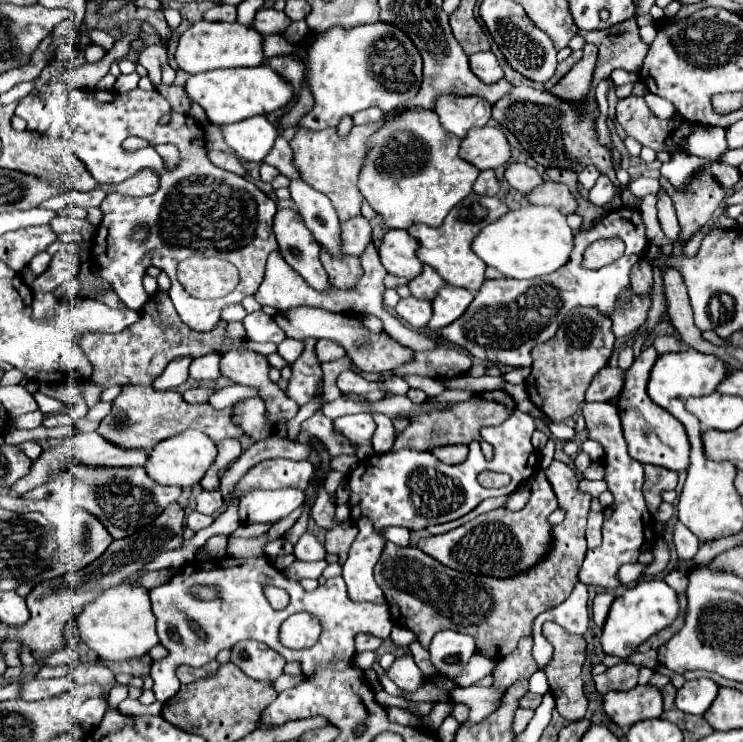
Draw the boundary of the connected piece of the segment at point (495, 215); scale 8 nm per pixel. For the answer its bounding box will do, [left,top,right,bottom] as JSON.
[408,194,508,292]

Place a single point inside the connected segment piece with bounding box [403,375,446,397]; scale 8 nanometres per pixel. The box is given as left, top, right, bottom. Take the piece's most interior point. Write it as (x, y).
(432, 387)

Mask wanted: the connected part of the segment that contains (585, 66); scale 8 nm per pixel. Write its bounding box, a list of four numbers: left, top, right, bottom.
[548,44,598,104]

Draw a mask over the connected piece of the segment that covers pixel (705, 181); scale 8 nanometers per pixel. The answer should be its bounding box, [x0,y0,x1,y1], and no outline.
[660,172,724,240]

